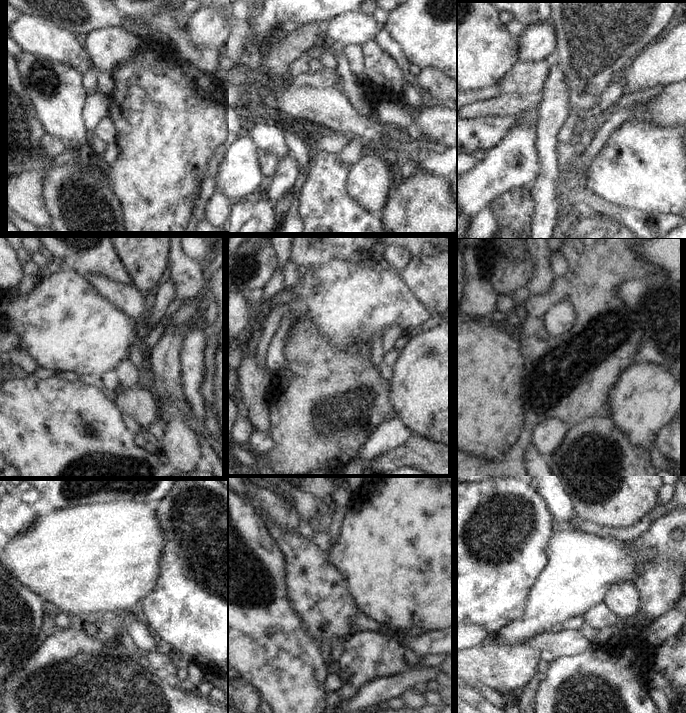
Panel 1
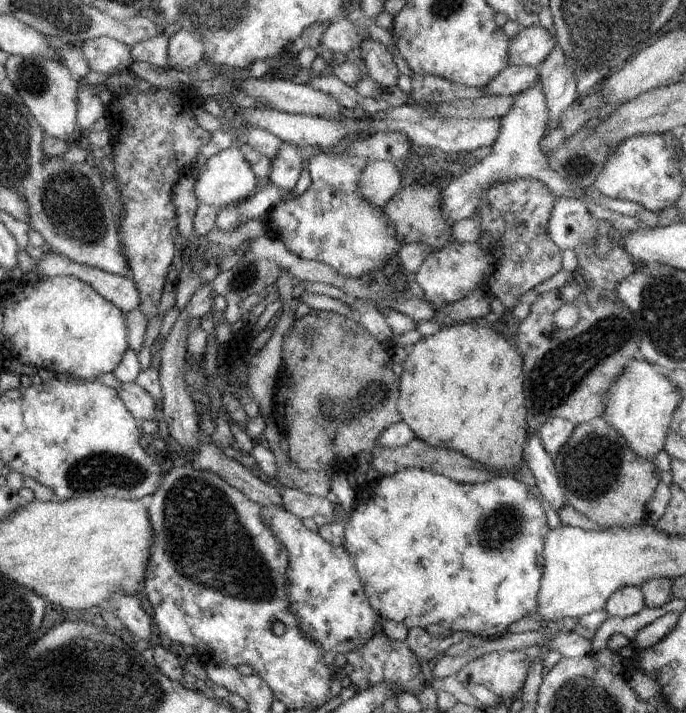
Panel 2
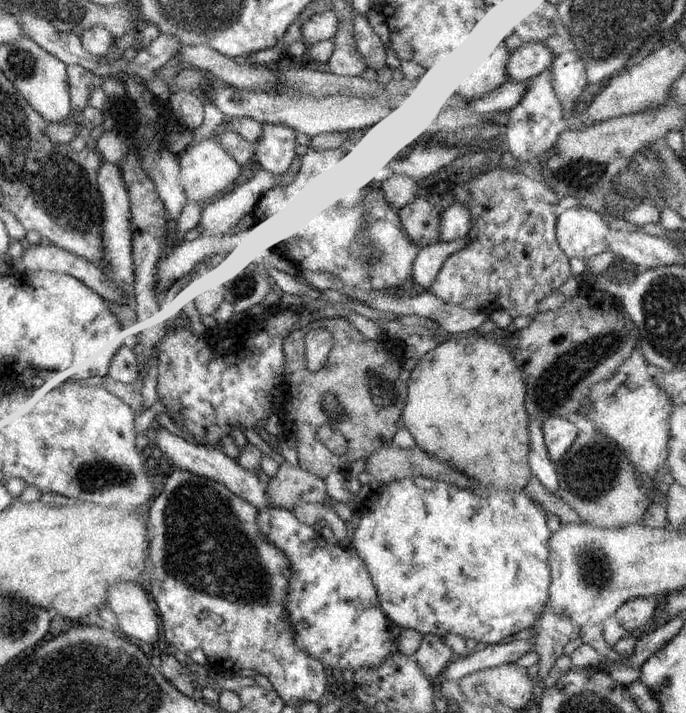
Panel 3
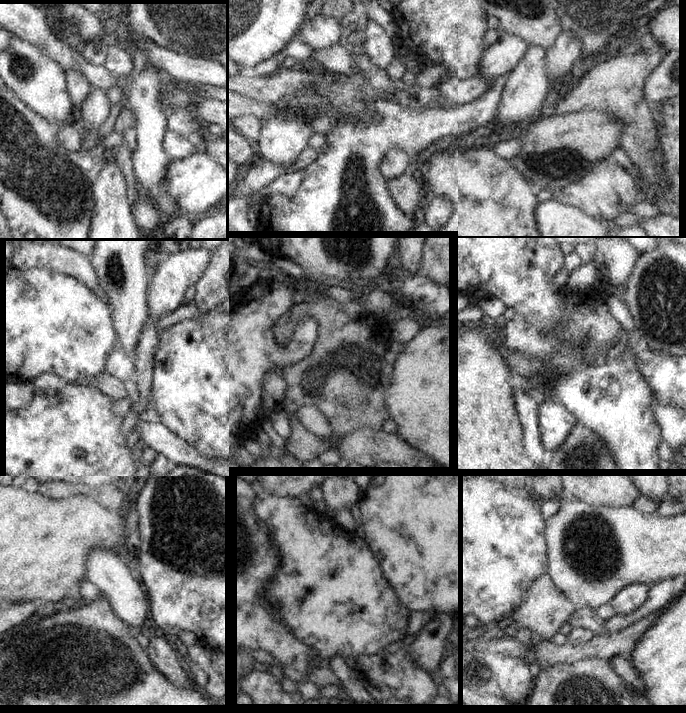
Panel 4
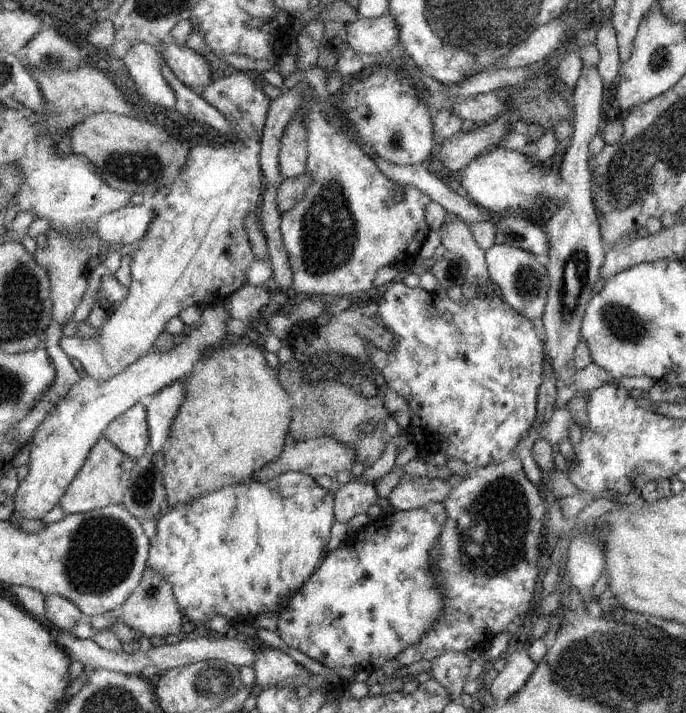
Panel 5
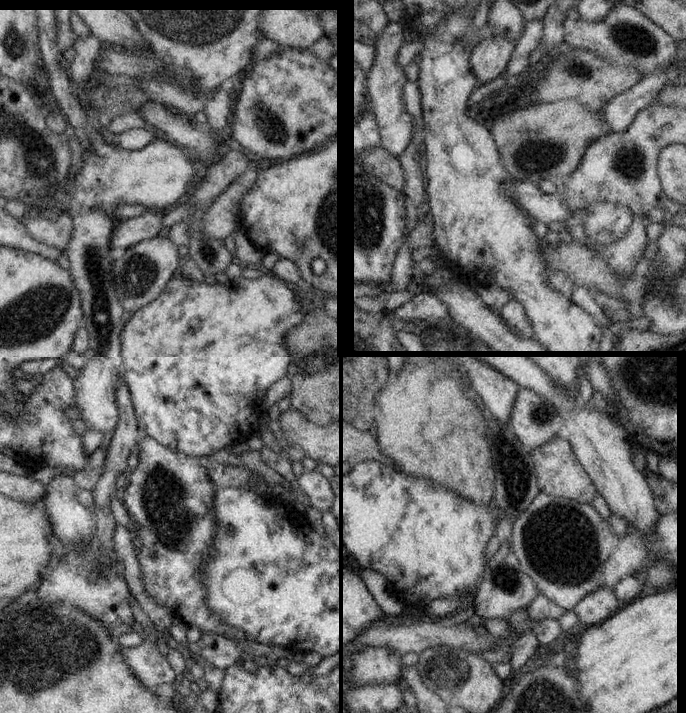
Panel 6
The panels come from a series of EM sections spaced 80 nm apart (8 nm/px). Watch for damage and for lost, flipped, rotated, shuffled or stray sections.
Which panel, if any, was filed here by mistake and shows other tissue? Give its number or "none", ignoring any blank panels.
none

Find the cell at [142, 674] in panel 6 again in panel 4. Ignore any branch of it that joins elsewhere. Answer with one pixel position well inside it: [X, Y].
[165, 659]

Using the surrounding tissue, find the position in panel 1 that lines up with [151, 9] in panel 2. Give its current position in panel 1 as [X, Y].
[159, 2]

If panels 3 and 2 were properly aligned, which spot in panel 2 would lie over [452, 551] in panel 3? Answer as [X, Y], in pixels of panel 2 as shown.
[446, 544]

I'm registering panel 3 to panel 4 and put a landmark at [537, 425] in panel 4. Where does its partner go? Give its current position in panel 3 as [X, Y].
[542, 437]

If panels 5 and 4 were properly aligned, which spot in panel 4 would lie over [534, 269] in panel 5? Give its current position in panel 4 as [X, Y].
[156, 272]

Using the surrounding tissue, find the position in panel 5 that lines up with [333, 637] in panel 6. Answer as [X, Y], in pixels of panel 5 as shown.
[331, 650]

